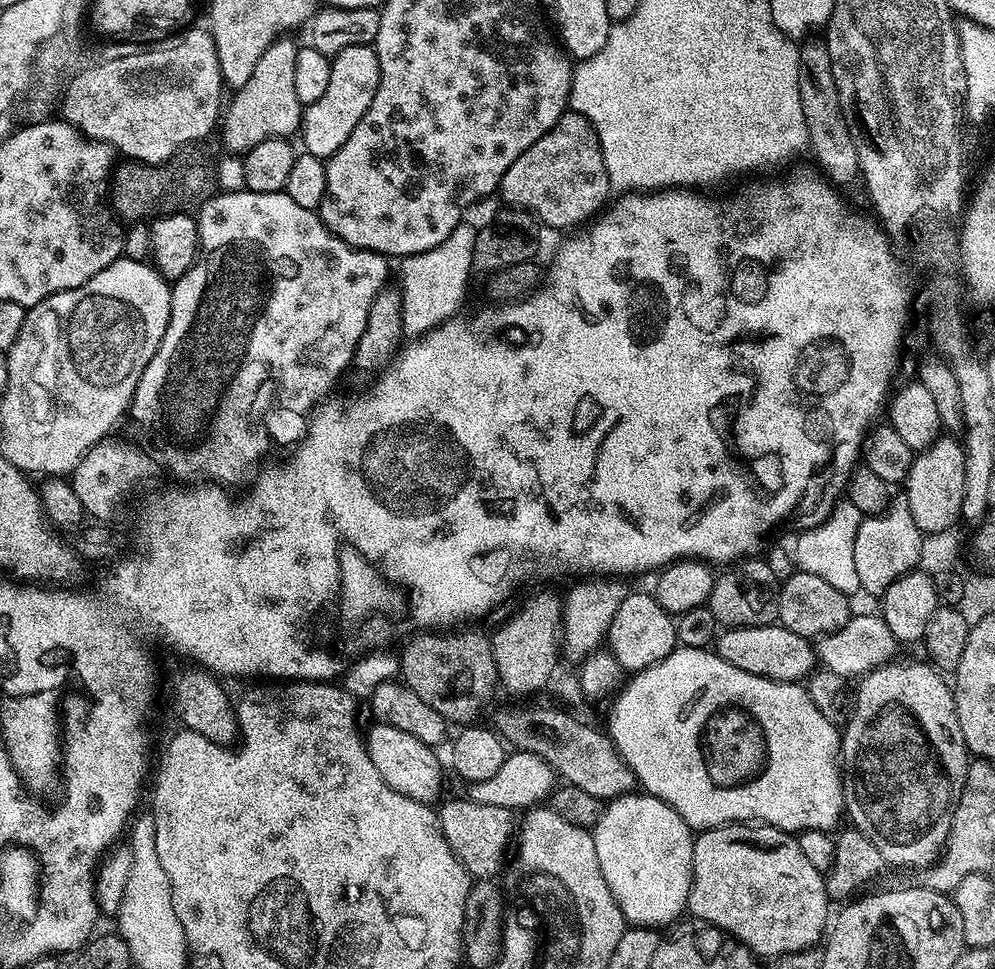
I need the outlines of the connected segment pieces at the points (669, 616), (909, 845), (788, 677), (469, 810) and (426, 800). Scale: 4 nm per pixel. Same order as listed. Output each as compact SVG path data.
M629 591L625 601L614 614L613 621L607 633L606 642L615 652L620 667L625 673L635 674L643 668L654 666L665 660L668 655L676 651L678 641L676 637L677 621L673 613L666 611L656 600L655 595L644 592Z
M900 659L859 677L852 713L847 713L848 725L842 728L840 742L844 806L847 819L852 819L851 827L878 846L885 865L901 864L920 870L939 857L950 834L954 810L966 782L970 753L962 738L962 726L958 726L956 698L949 681L947 684L947 679L923 659Z
M779 622L753 628L724 628L715 637L714 651L730 662L730 666L746 670L746 674L780 680L783 684L803 681L818 664L813 641L807 636L794 634L794 630L786 630Z
M470 798L446 800L439 805L438 815L440 829L450 846L450 850L456 855L458 862L462 862L462 866L467 870L469 876L476 880L495 877L505 863L506 855L504 856L504 851L507 848L509 851L510 848L508 835L511 832L513 835L514 832L514 824L508 821L509 809L502 806L486 806L474 802Z
M376 722L373 725L363 739L370 754L370 762L374 762L378 774L382 774L382 782L398 790L398 794L414 798L414 802L435 805L441 799L440 787L444 784L444 778L440 774L440 760L432 753L435 752L433 745L418 742L418 738L413 738L403 730L394 730L394 726L389 724Z

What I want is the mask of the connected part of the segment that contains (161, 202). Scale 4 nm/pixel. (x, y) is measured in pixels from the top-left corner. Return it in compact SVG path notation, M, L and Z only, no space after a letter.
M194 143L182 147L162 164L141 164L140 161L123 161L122 166L117 165L110 178L109 203L113 213L127 223L137 221L149 221L170 213L193 213L197 211L206 201L211 200L217 193L218 178L216 176L216 165L214 158L204 148L205 145Z

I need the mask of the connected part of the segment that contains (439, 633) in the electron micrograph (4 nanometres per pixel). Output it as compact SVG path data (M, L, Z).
M424 630L398 652L399 679L427 705L456 726L464 726L484 708L499 676L491 641L474 630Z

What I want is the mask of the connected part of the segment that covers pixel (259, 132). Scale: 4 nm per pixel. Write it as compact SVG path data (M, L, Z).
M277 38L274 43L258 58L254 74L246 86L235 89L232 101L227 101L226 111L222 116L224 136L233 153L249 152L258 142L277 138L292 138L300 131L302 105L298 102L298 93L294 91L294 62L298 62L297 41L289 38Z

